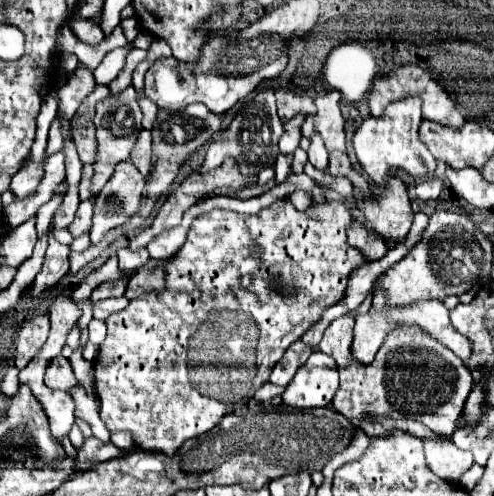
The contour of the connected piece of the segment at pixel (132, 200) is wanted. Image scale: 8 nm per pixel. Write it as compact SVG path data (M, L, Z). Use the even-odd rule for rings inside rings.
M121 162L115 172L111 174L111 178L105 182L105 186L101 188L101 192L95 198L95 210L93 210L93 226L89 230L89 238L91 238L91 246L99 244L103 234L109 232L111 228L123 226L125 222L129 222L139 206L141 206L141 198L143 198L143 186L145 186L145 176L141 176L141 172L131 164L131 162Z

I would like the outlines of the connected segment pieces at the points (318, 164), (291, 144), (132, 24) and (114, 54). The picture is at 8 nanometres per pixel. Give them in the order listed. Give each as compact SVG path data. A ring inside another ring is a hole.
M313 134L313 136L311 136L311 146L309 146L307 154L309 154L309 162L311 162L317 170L327 172L327 168L329 168L329 154L327 154L327 150L325 150L323 140L319 138L319 134Z
M295 116L285 124L285 132L279 138L279 150L281 154L293 154L295 148L301 142L301 124L305 122L305 116Z
M135 18L123 19L121 21L121 27L128 42L133 42L135 36L138 36L139 34L139 22L137 22Z
M133 44L115 48L115 50L111 50L111 52L103 58L103 62L101 62L101 64L95 68L95 72L93 72L97 84L109 84L113 78L117 78L117 74L119 74L119 72L123 70L123 66L125 66L125 58L127 58L127 54L131 52L131 48L133 48Z

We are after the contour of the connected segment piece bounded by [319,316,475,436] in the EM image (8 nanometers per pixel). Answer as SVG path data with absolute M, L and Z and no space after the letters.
M341 316L325 330L319 350L333 356L341 374L341 386L333 398L333 408L351 420L361 418L411 418L437 434L451 434L463 410L467 394L475 378L469 368L451 354L443 344L429 338L417 326L401 326L393 330L381 346L377 360L361 364L351 354L353 342L353 316Z

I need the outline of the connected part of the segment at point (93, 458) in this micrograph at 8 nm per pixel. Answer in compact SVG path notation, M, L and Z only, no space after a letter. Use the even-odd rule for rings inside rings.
M91 436L89 440L85 440L83 448L79 450L79 462L77 462L73 472L85 472L91 466L95 466L97 462L103 462L103 460L109 460L109 458L117 458L117 456L123 456L123 454L125 452L119 450L117 446L113 446L111 442L103 444L101 440Z

